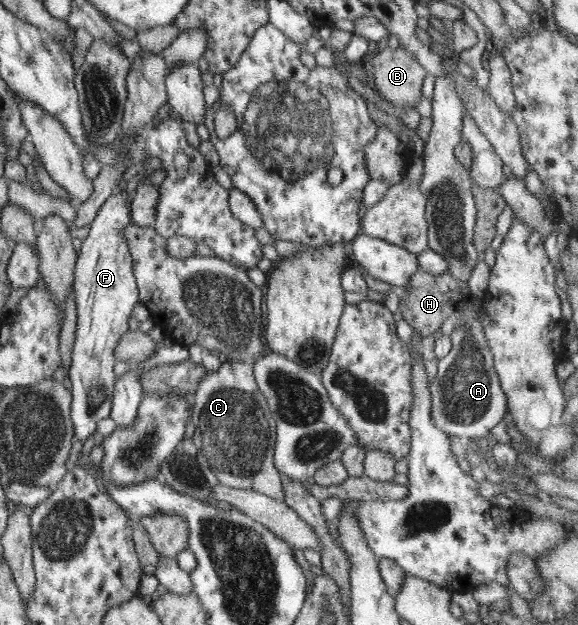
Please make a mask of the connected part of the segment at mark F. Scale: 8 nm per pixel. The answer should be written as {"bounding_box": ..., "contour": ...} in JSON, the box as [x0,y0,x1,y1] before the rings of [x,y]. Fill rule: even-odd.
{"bounding_box":[69,189,139,443],"contour":[[[126,189],[113,194],[97,212],[90,223],[91,229],[85,240],[78,243],[78,256],[74,267],[73,291],[77,306],[77,325],[69,370],[72,408],[70,419],[74,424],[76,438],[83,443],[96,432],[100,420],[111,417],[112,400],[117,376],[114,373],[114,351],[122,336],[129,329],[128,319],[132,309],[139,303],[139,288],[133,273],[131,252],[123,230],[133,223],[130,218],[130,198]]]}

